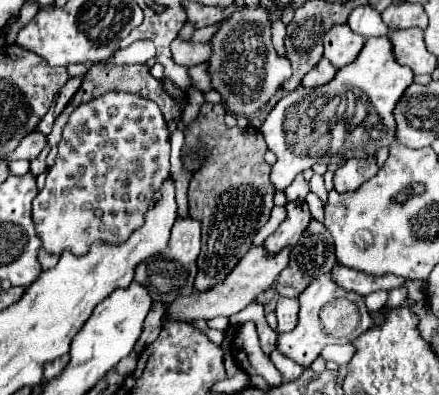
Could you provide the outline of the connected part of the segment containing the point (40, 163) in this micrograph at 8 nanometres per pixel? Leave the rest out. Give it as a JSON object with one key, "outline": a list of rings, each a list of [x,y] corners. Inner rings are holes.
{"outline":[[[46,146],[45,150],[35,158],[35,160],[31,160],[31,172],[37,176],[37,174],[41,174],[41,172],[45,172],[47,170],[46,157],[50,151],[50,146]]]}

